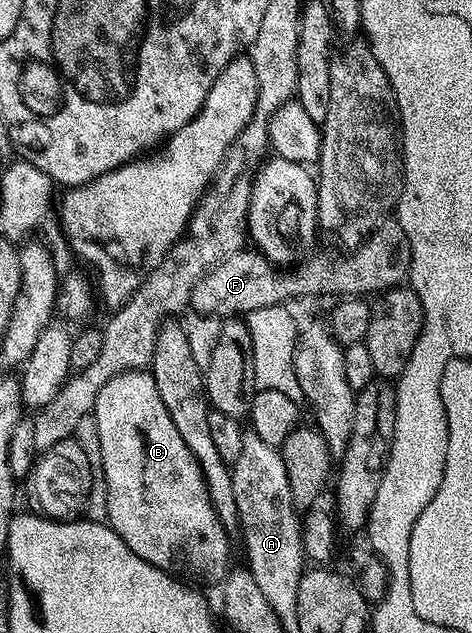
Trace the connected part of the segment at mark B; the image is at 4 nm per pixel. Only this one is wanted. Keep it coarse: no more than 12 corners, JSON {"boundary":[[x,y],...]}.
{"boundary":[[150,370],[93,414],[107,523],[137,557],[222,584],[229,533]]}

